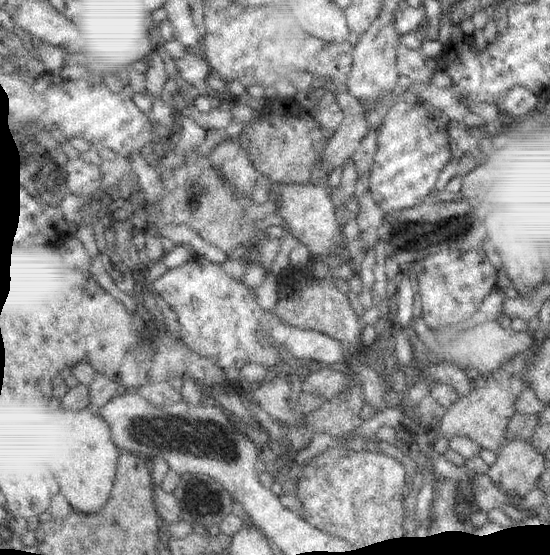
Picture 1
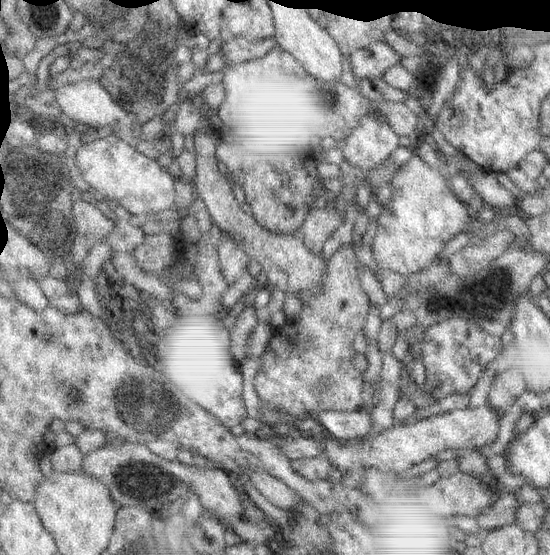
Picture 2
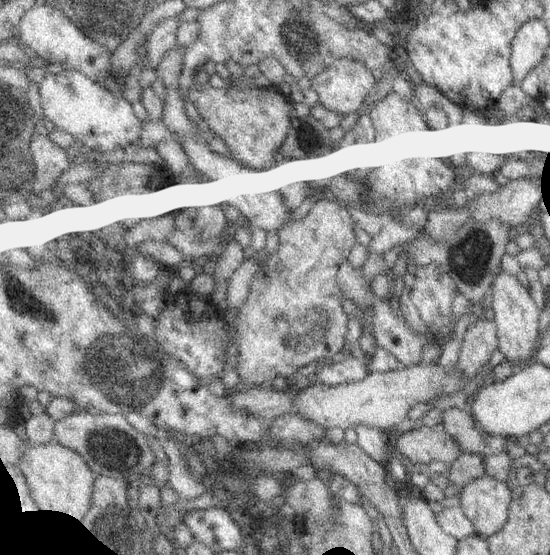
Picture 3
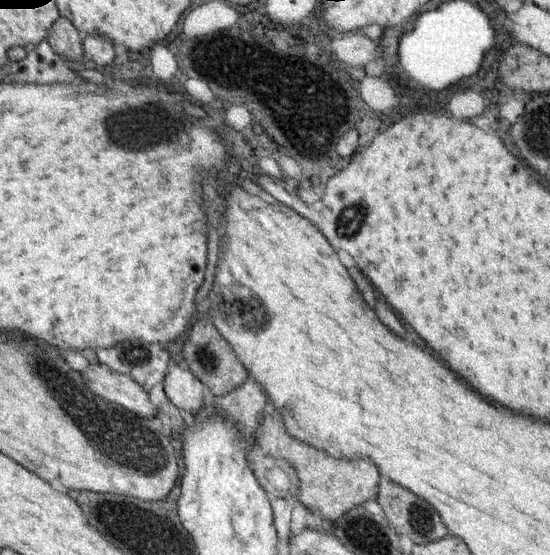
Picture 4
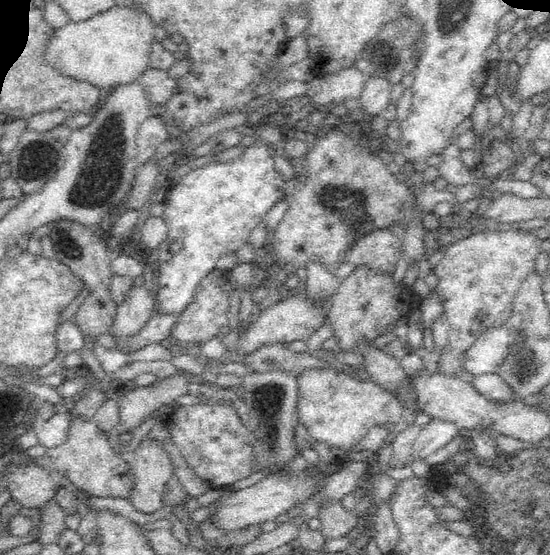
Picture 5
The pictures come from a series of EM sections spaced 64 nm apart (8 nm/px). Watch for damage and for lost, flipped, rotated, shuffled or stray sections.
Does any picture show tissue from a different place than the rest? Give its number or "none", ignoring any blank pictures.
4

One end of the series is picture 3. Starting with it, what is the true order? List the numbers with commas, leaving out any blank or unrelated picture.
3, 2, 1, 5

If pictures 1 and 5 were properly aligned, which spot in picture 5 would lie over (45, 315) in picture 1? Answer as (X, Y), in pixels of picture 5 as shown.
(244, 36)

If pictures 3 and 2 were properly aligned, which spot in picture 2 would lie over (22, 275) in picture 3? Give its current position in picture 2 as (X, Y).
(58, 314)

